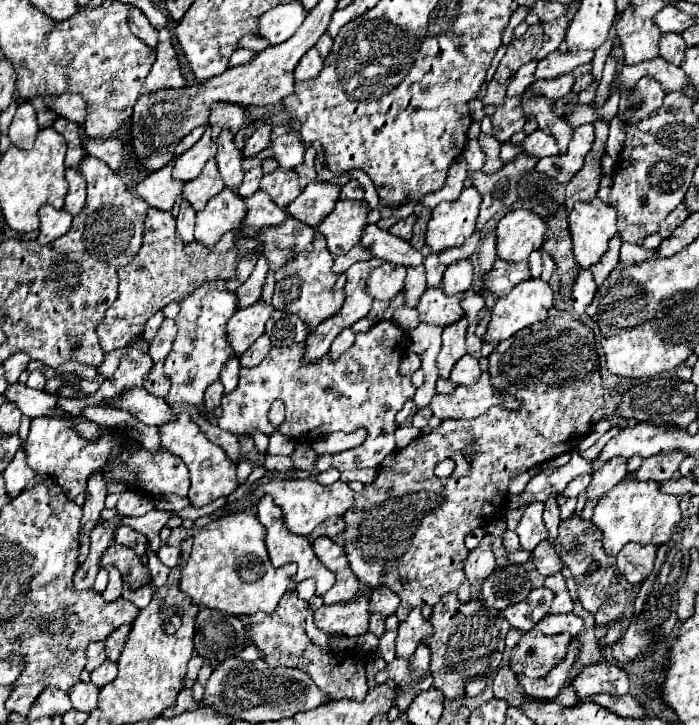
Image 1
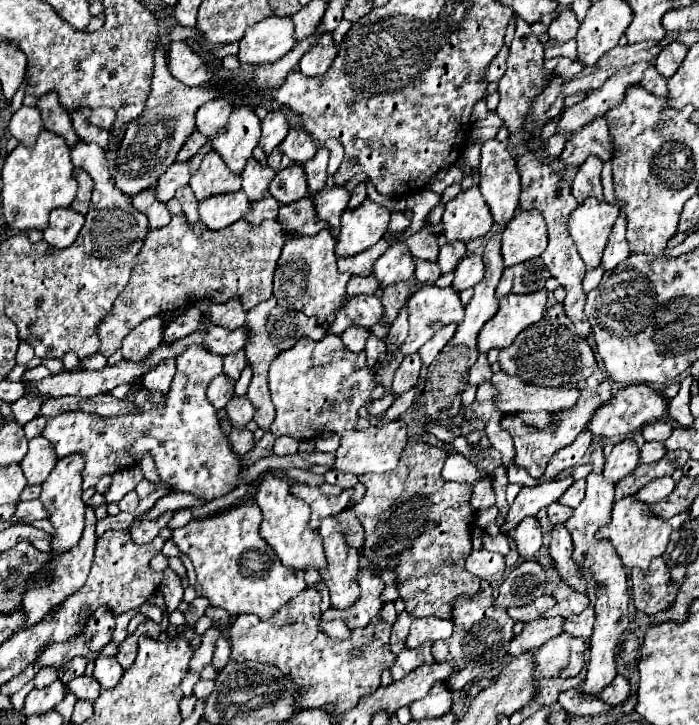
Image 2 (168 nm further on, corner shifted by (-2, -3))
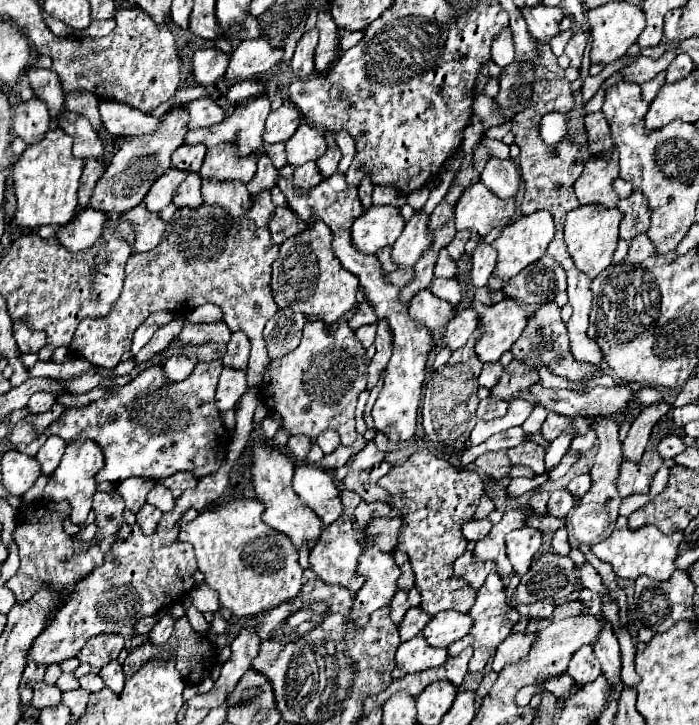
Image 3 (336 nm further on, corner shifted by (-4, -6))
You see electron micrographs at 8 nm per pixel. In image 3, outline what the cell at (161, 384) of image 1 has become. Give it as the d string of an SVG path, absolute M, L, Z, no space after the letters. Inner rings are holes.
M174 355L174 359L168 359L162 365L162 371L164 371L166 381L182 381L192 373L194 365L196 363L192 359L186 359L184 355Z

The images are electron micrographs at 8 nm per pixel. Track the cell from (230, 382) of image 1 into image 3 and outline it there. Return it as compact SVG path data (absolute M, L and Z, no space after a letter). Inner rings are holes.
M232 333L232 339L228 343L228 353L224 355L222 363L224 367L232 369L246 369L248 365L248 353L250 353L250 341L242 333Z

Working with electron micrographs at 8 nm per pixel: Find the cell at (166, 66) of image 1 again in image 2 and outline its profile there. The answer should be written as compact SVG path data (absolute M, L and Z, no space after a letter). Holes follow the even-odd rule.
M172 42L168 54L168 70L186 86L206 86L212 80L214 66L196 54L186 42Z

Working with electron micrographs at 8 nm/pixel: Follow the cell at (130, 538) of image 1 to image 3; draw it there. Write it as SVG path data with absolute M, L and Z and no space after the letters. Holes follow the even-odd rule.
M146 503L146 505L136 513L136 523L140 525L140 529L142 529L144 535L152 535L152 533L156 531L162 515L164 515L164 513L162 513L160 509L156 509L154 505L148 505L148 503Z

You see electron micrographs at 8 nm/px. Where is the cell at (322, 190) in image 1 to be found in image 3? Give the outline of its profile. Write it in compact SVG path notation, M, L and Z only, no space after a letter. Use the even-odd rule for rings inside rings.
M282 205L282 207L276 207L274 217L272 217L272 221L270 221L268 227L270 227L270 233L272 233L272 241L276 245L282 245L288 237L306 231L308 223L300 221L296 217L296 213L288 205Z

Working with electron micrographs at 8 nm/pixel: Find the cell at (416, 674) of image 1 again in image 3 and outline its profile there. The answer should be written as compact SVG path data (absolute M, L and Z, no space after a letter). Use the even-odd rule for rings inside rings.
M416 635L414 639L400 643L396 651L396 667L404 673L418 673L430 667L438 667L446 661L446 649L430 647L424 635Z

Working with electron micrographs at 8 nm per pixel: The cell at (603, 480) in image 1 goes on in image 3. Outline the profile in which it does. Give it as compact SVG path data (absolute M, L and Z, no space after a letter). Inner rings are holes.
M658 403L658 405L650 405L646 407L638 417L636 421L632 423L626 439L622 441L622 457L624 461L634 461L638 463L642 459L642 453L644 453L644 447L648 443L648 437L650 437L650 431L654 427L654 423L670 409L668 403Z

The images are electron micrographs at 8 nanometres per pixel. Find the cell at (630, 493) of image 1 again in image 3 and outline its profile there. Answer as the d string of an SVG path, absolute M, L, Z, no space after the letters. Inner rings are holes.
M626 517L616 519L616 529L612 535L596 545L592 545L592 553L610 563L614 573L622 579L636 579L640 575L648 575L654 581L666 581L674 571L674 559L678 555L678 543L682 541L682 531L676 531L672 535L664 535L654 525L644 525L640 529L630 529Z

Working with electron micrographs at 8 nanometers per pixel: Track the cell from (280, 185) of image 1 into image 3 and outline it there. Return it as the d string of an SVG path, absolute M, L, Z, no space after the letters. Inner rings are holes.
M304 163L300 167L294 169L294 189L298 191L308 191L312 189L318 181L322 181L322 175L318 175L318 167L316 163Z

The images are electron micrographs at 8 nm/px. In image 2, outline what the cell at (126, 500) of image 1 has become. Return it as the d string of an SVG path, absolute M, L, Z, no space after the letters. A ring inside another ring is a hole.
M132 490L132 492L128 492L120 502L118 502L118 506L120 506L120 510L124 510L124 512L134 512L136 510L136 506L138 506L138 494Z

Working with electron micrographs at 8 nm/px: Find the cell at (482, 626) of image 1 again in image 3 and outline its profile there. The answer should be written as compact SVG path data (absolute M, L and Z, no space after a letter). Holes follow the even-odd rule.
M490 573L484 581L484 585L478 589L478 597L470 609L470 617L474 619L474 627L470 629L470 633L462 639L462 641L456 641L448 647L448 655L454 657L458 655L462 649L466 649L468 645L474 647L474 655L470 659L470 665L468 665L468 673L482 673L488 659L496 653L496 647L512 633L512 627L514 623L520 619L518 611L512 609L508 603L506 603L506 595L504 595L504 585L502 585L502 579L498 573Z

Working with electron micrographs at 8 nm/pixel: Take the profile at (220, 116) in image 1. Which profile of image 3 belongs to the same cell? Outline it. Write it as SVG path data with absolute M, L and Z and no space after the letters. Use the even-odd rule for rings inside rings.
M208 97L188 103L186 111L190 111L190 121L188 121L190 129L212 127L212 125L224 121L224 117L226 117L226 111L216 101L212 101Z

